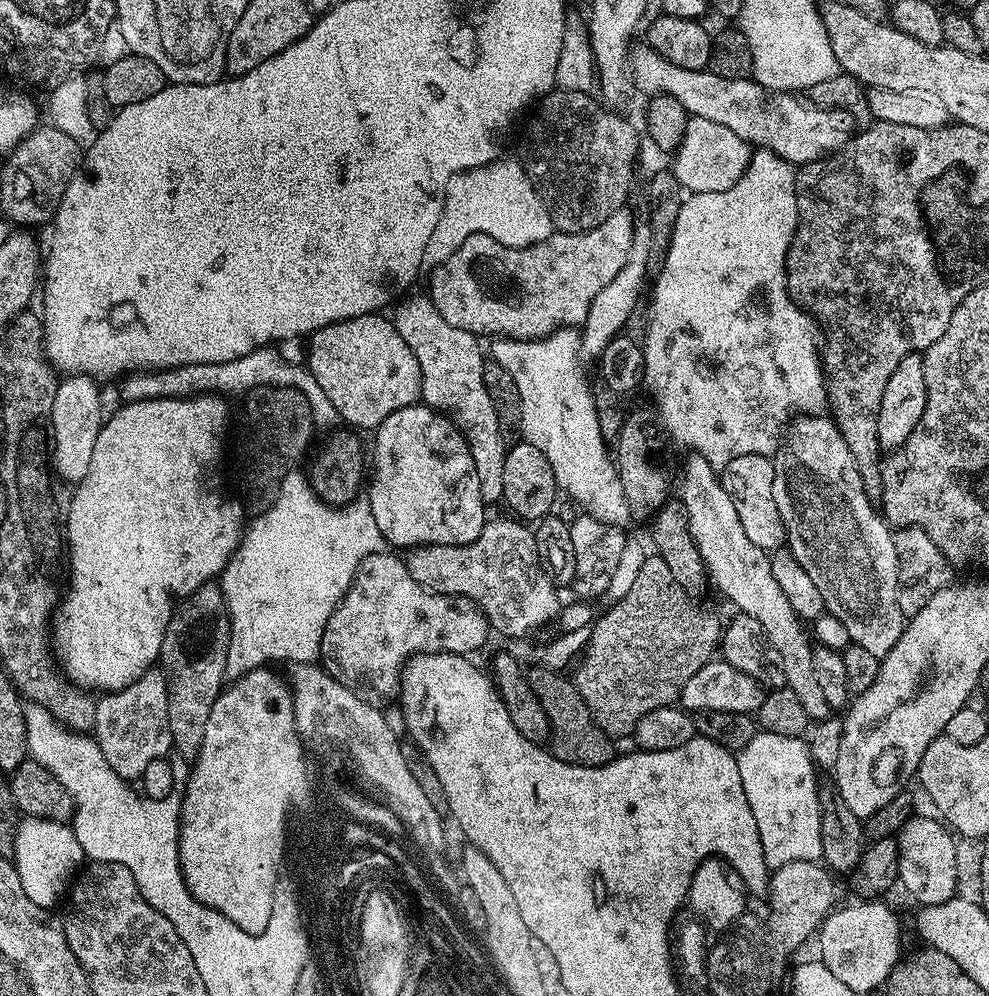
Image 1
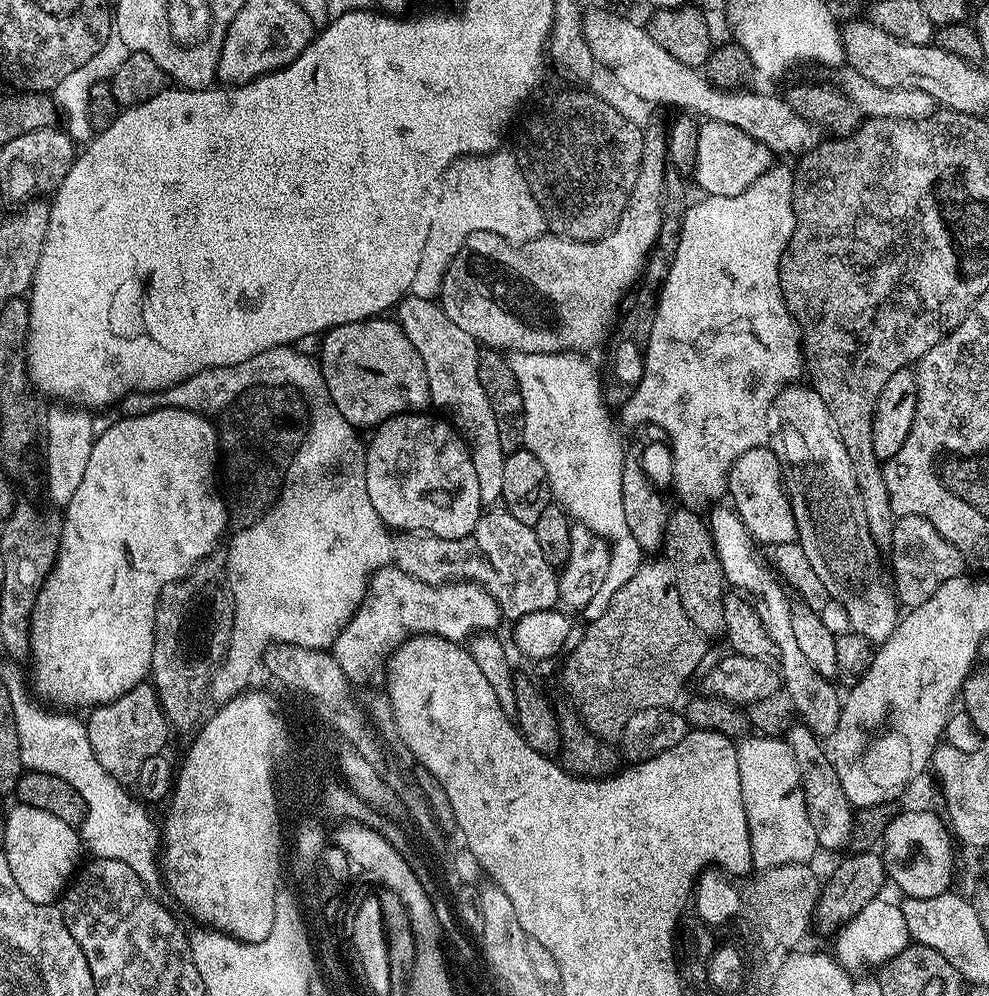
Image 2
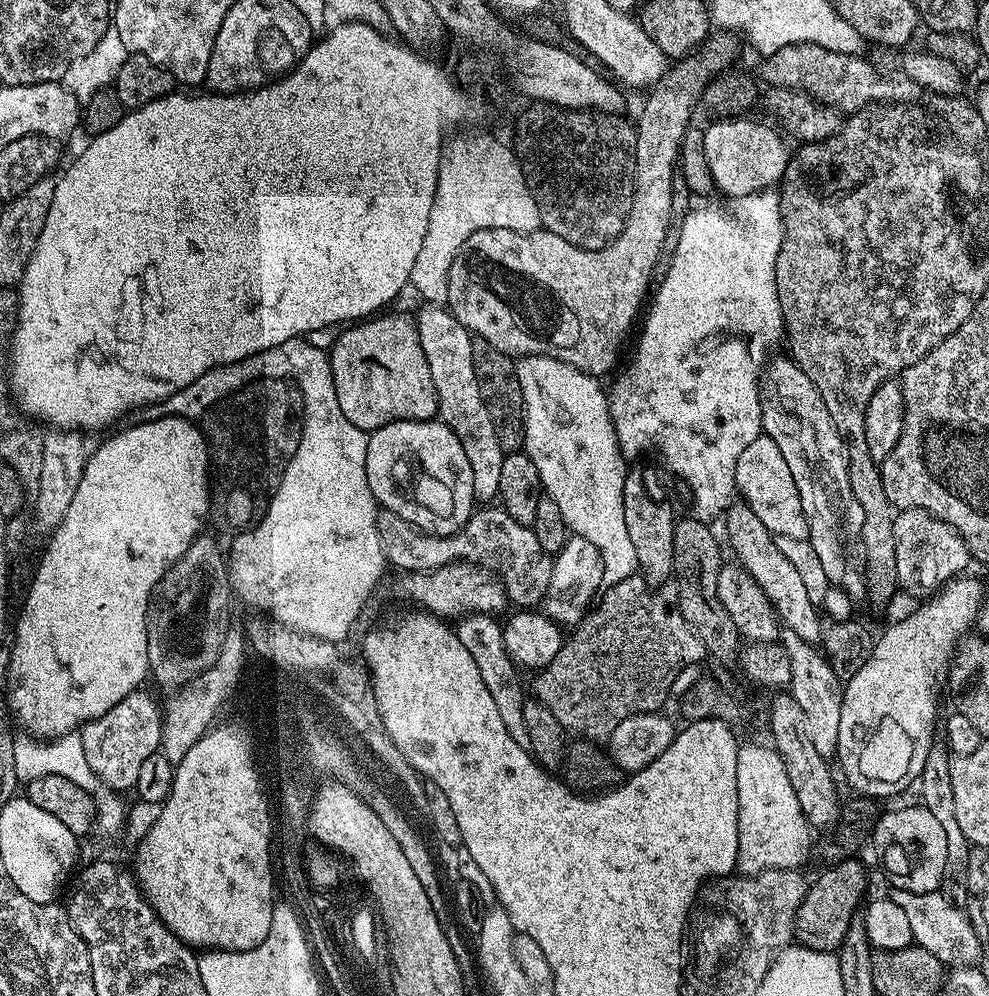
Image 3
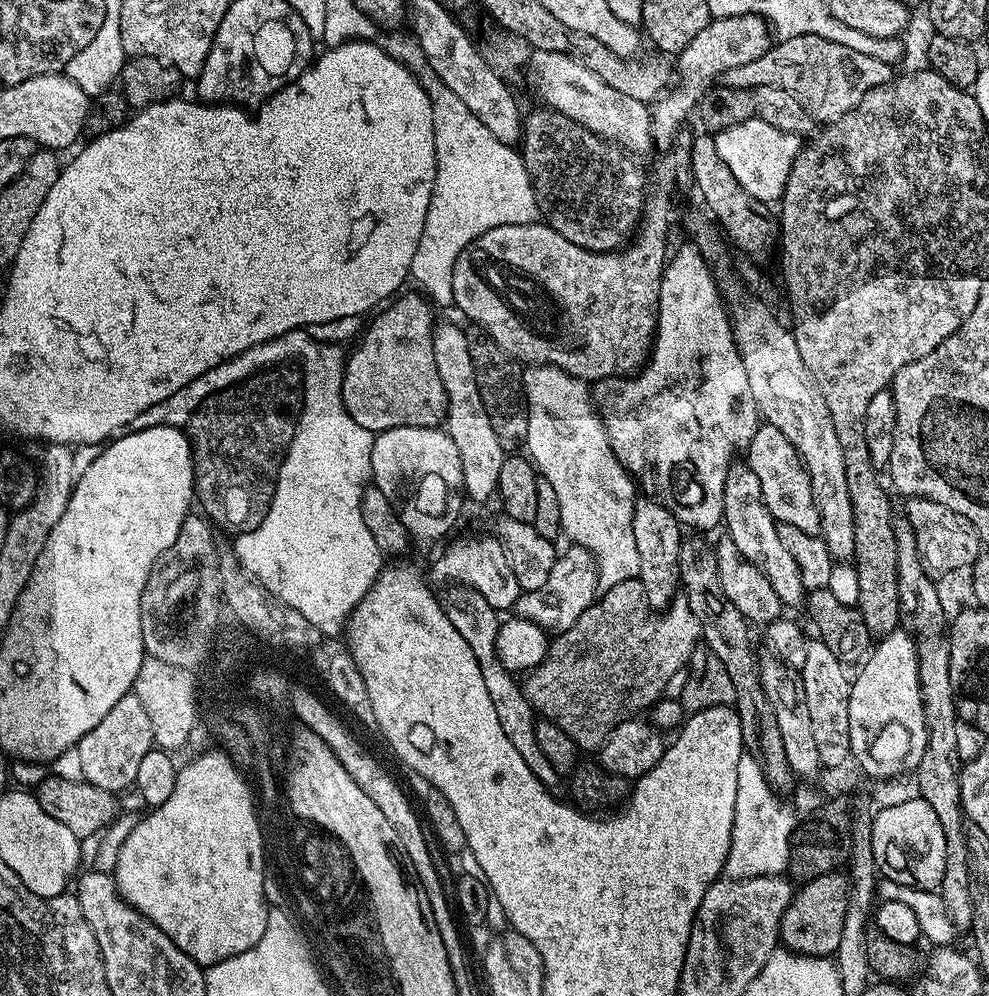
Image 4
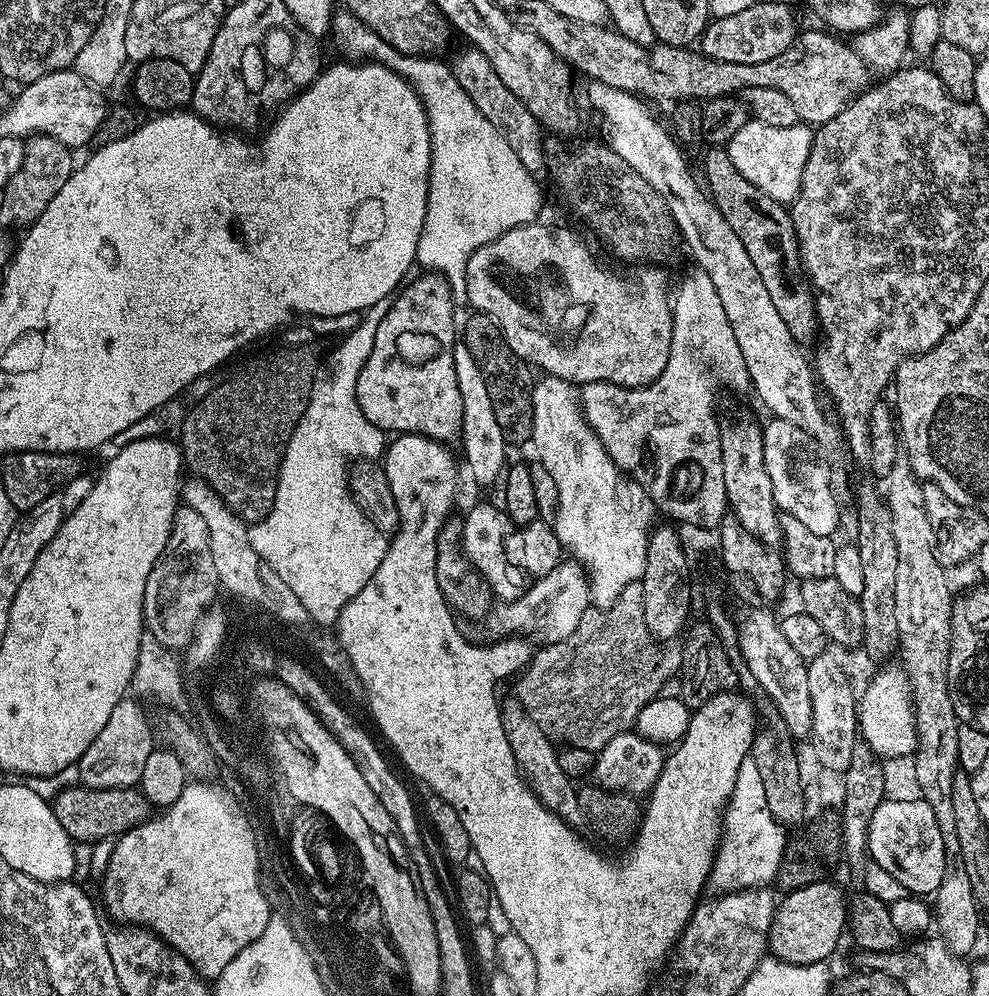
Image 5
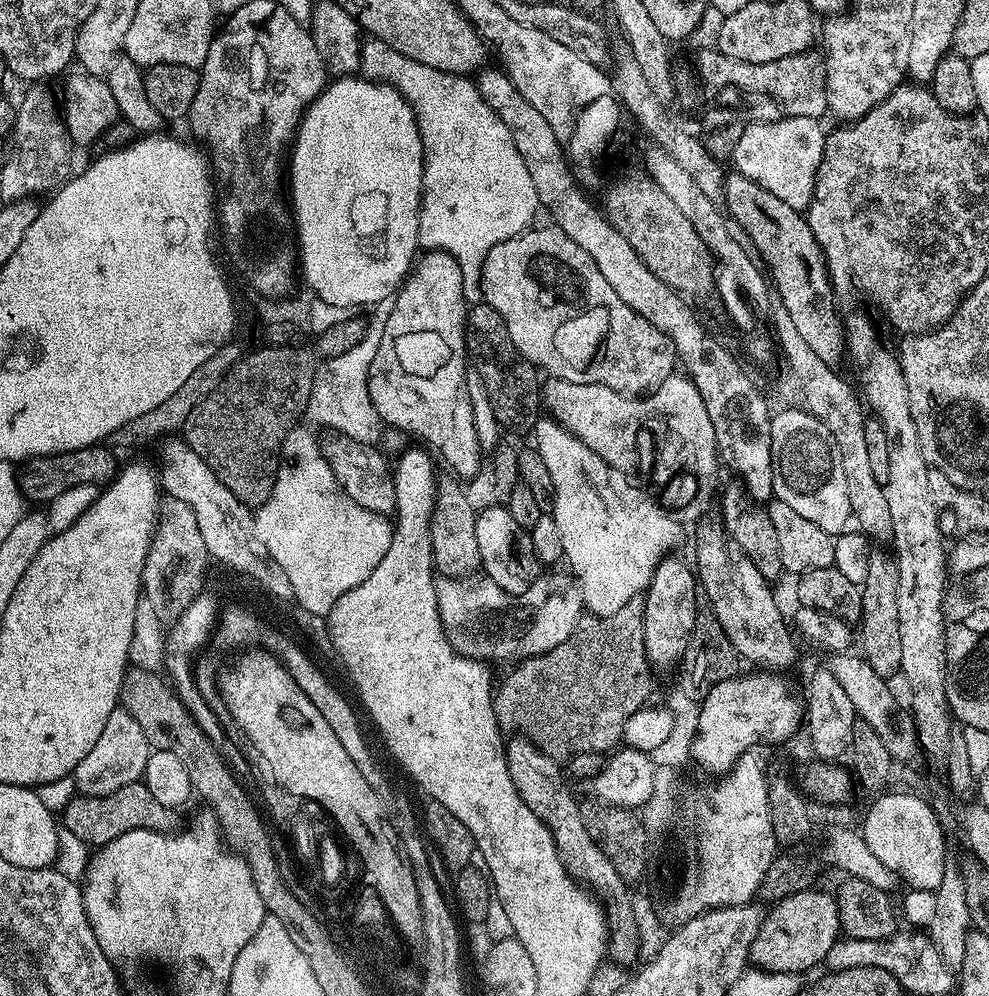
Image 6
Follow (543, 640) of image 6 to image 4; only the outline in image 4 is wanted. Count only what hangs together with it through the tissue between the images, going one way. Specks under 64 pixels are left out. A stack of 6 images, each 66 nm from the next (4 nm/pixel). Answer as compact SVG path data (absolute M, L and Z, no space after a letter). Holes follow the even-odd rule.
M572 544L557 555L550 570L550 578L542 586L525 591L514 605L514 612L519 619L534 622L548 634L559 634L570 630L578 618L592 605L598 596L598 574L596 558L582 546Z

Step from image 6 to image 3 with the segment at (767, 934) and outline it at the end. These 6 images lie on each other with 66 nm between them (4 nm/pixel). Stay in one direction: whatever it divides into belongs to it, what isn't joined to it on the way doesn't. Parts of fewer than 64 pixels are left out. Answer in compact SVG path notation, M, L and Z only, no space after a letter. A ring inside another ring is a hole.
M853 858L829 864L816 881L808 884L808 892L802 898L792 923L795 943L801 944L803 948L813 948L823 952L839 949L846 936L849 922L857 913L856 906L868 888L868 872L858 861L859 859Z

